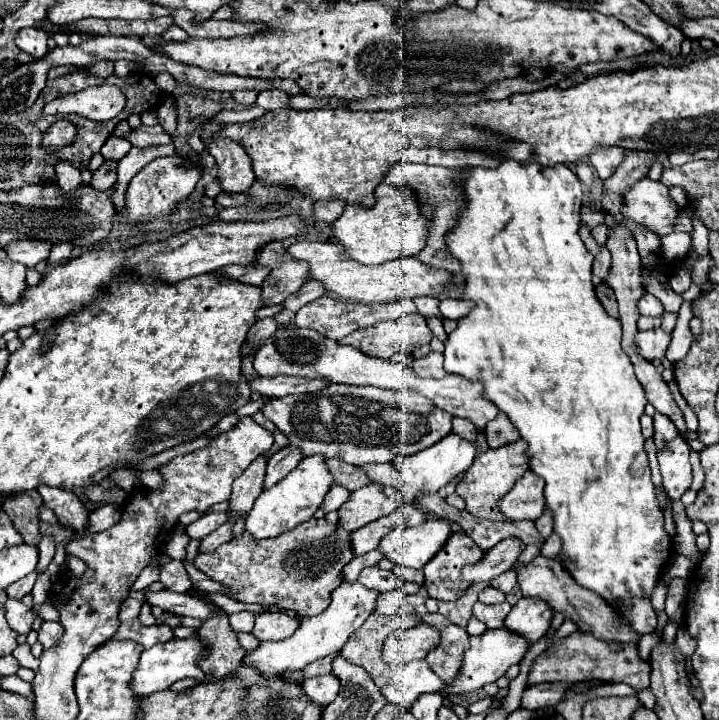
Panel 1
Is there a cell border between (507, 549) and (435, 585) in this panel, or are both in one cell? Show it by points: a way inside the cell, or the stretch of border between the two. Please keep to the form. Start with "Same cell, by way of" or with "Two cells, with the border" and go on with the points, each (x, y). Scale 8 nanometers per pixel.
Two cells, with the border (471, 583), (468, 579), (465, 579), (463, 577), (462, 570), (466, 566), (476, 565), (478, 564), (478, 562), (481, 562), (484, 559), (485, 553)

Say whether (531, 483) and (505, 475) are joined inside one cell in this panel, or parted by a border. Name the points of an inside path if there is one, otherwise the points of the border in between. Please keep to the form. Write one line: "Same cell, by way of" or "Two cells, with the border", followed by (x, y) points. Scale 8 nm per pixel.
Two cells, with the border (507, 521), (507, 518), (498, 508), (498, 502), (504, 494), (507, 494), (514, 487), (517, 479), (524, 477), (524, 474), (530, 469)

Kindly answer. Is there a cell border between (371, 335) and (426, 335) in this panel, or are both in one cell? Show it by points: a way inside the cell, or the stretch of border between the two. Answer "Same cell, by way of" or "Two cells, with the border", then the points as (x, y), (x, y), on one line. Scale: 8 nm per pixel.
Same cell, by way of (398, 337)

